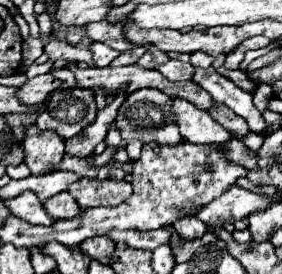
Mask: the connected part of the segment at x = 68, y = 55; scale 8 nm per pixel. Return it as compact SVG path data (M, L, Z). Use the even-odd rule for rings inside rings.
M49 39L49 43L45 45L45 53L49 55L49 59L71 59L71 61L83 61L87 63L89 67L95 67L93 65L93 57L89 53L89 49L77 49L65 41L59 41L59 39Z

